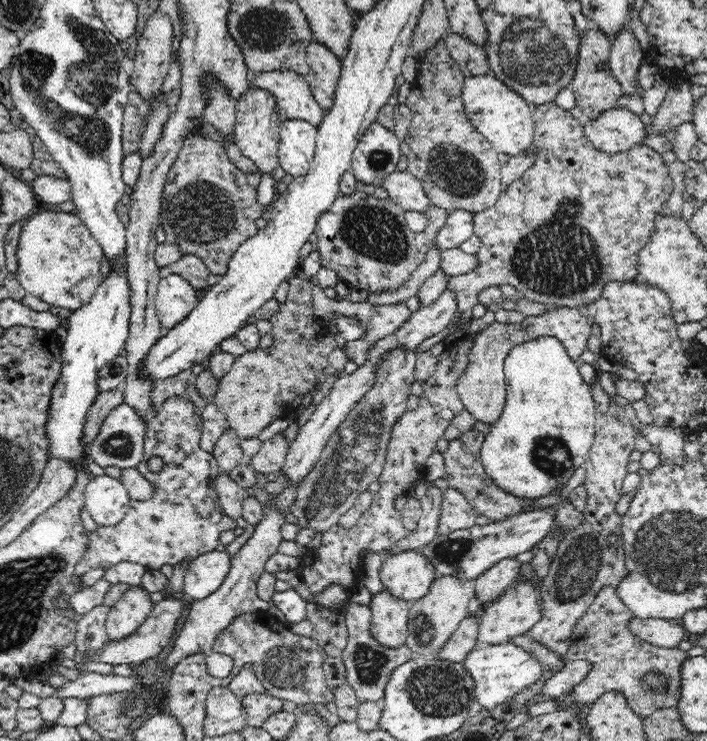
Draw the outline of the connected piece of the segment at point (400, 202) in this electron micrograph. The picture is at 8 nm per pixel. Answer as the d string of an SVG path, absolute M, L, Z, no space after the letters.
M395 171L386 176L383 186L388 191L390 200L405 211L426 213L433 206L420 180L407 171Z

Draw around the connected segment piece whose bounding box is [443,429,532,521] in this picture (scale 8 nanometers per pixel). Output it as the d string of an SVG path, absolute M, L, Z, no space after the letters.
M476 429L469 430L454 440L449 441L447 450L443 453L445 460L445 473L443 478L448 481L449 488L460 491L470 503L477 515L484 515L492 521L504 520L507 516L519 513L526 508L532 500L529 498L516 498L504 492L483 469L481 463L481 446L484 435Z

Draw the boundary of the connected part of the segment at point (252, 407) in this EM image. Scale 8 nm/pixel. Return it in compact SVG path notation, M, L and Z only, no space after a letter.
M297 274L289 280L287 301L280 304L280 310L269 320L273 323L274 339L268 348L249 350L235 359L230 372L219 380L216 394L212 400L218 409L226 416L229 425L241 439L256 438L274 421L279 421L293 413L293 403L300 398L311 394L318 384L326 382L327 374L324 368L328 366L329 354L337 348L333 337L332 326L321 320L314 313L312 292L314 283Z

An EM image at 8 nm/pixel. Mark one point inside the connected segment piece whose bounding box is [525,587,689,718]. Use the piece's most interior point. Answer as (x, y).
(649, 677)

